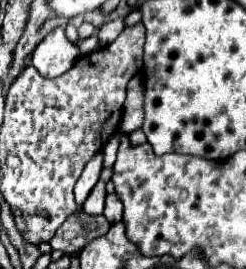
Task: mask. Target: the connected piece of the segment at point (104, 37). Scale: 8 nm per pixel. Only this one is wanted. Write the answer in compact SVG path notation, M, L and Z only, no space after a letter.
M114 18L114 20L110 20L108 24L104 24L100 30L98 30L98 38L102 40L102 42L106 42L106 44L110 44L122 30L124 30L124 18Z

